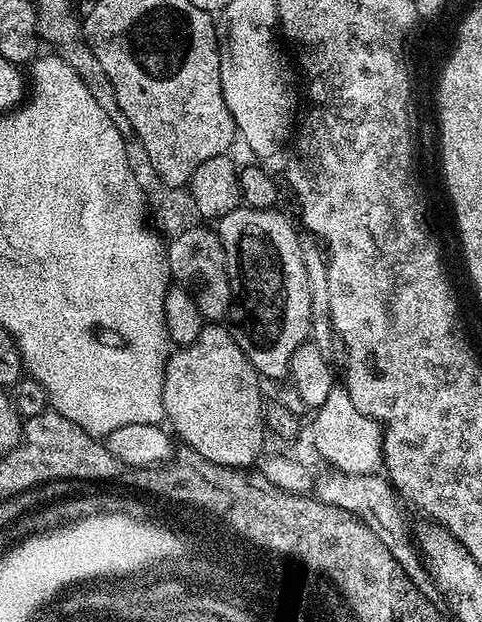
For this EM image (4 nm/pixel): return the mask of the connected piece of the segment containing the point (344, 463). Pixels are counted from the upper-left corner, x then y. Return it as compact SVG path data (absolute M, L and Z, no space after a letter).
M334 384L329 397L322 402L322 406L313 413L312 444L315 450L328 462L333 469L352 475L370 475L381 473L383 469L383 457L374 447L366 444L368 432L363 426L371 427L373 420L362 414L355 406L353 399L345 385Z

